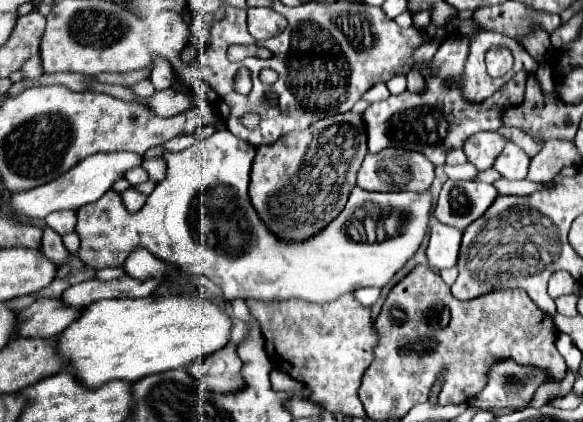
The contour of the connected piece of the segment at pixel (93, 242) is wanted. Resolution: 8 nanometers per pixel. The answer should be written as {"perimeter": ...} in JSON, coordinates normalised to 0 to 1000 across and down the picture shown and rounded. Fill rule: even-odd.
{"perimeter":[[[372,310],[355,329],[338,329],[324,353],[307,363],[283,363],[280,377],[286,382],[286,419],[269,434],[266,453],[252,467],[252,481],[235,505],[221,505],[194,448],[187,448],[170,476],[146,486],[132,500],[132,552],[139,566],[139,590],[132,609],[160,637],[177,633],[211,633],[214,614],[235,585],[252,590],[259,604],[273,609],[283,623],[307,633],[317,647],[334,656],[372,656],[369,666],[389,709],[417,709],[437,704],[448,713],[492,713],[499,704],[533,713],[533,718],[561,718],[575,713],[575,704],[588,694],[605,694],[619,680],[657,680],[681,637],[695,628],[702,609],[715,595],[729,562],[736,495],[739,495],[739,462],[729,457],[636,457],[609,443],[599,462],[592,495],[554,543],[554,552],[540,552],[527,571],[479,571],[451,524],[444,524],[437,491],[427,472],[427,410],[431,382],[437,372],[437,348],[424,344],[424,334],[396,320],[393,310]],[[612,495],[643,495],[643,500],[671,500],[678,524],[684,524],[684,547],[674,562],[660,562],[654,576],[623,576],[605,571],[595,547],[592,528],[602,519],[605,500]]]}

